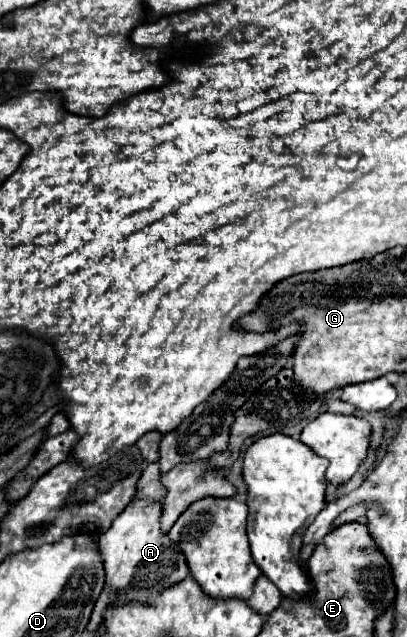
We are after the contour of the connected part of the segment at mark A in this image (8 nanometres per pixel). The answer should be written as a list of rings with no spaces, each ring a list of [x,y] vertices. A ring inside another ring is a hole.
[[[134,500],[122,510],[122,516],[114,518],[114,524],[108,528],[108,532],[100,536],[100,554],[104,560],[106,580],[112,588],[112,598],[118,590],[124,590],[128,600],[146,602],[156,598],[164,588],[190,576],[182,550],[168,538],[168,534],[162,532],[160,516],[162,502]]]

